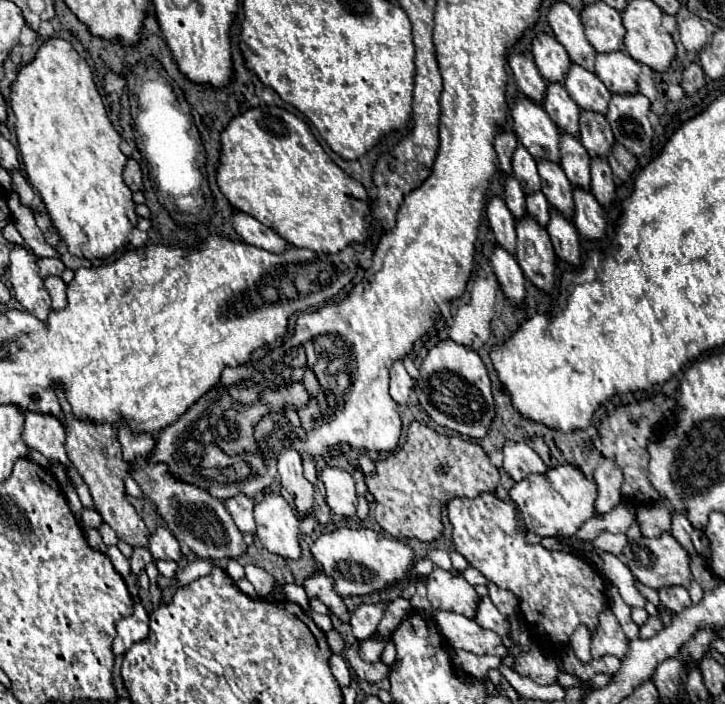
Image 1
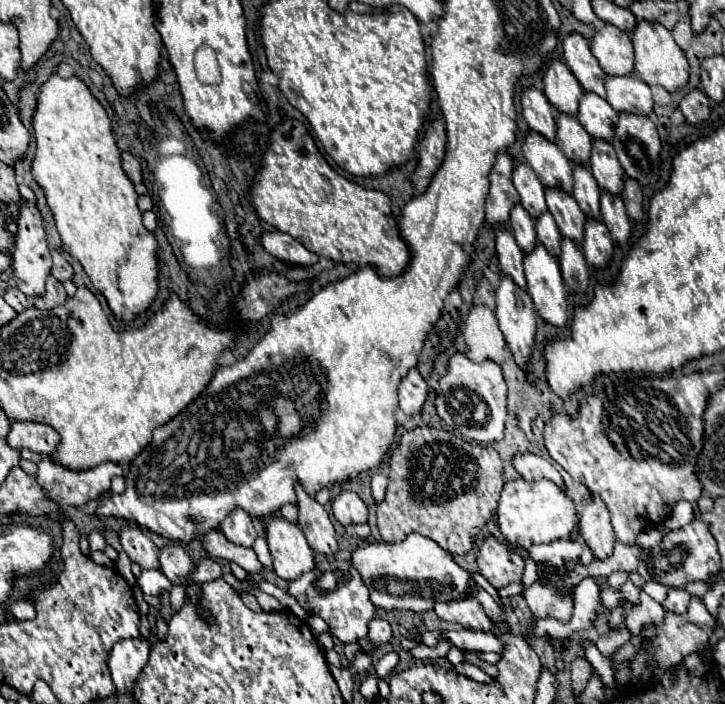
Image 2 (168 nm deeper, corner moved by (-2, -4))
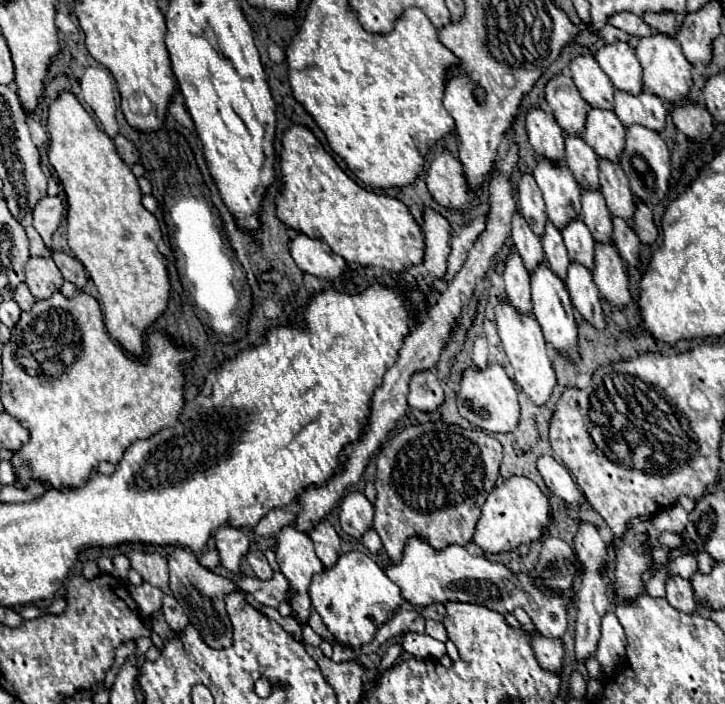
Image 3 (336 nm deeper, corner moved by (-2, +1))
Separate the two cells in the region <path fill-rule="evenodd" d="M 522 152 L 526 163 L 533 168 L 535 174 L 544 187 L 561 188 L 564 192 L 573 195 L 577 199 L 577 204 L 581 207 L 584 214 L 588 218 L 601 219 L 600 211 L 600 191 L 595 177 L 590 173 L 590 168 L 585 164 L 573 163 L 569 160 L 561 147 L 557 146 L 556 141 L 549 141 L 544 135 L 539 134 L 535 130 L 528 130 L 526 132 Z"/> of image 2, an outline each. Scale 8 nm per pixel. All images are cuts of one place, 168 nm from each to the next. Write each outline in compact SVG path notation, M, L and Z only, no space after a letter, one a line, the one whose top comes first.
M535 130L526 132L522 152L544 187L561 188L572 195L573 161L569 160L556 141L549 141Z
M574 163L572 174L574 186L572 188L573 198L581 207L588 218L601 219L600 191L595 177L590 173L590 168L585 164Z

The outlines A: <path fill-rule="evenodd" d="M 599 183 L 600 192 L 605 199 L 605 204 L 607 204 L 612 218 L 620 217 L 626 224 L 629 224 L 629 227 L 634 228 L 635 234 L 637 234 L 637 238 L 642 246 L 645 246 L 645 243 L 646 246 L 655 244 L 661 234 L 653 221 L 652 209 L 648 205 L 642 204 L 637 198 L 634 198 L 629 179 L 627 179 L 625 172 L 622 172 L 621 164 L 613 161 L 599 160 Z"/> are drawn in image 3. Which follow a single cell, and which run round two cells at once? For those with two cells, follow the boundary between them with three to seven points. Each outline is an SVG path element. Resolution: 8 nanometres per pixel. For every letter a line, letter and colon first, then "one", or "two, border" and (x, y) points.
A: two, border (634, 198), (634, 213), (634, 227)

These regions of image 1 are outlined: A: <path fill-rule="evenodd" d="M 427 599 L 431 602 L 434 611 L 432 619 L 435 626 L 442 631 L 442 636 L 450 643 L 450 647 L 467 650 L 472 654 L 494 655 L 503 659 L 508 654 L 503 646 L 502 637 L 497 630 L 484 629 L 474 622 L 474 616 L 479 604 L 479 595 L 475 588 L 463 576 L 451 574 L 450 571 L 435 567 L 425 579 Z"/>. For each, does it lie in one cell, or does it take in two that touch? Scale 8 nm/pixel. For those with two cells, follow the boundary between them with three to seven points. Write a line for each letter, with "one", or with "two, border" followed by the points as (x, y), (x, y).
A: two, border (434, 610), (455, 611), (473, 619)

